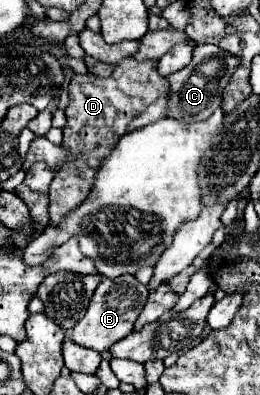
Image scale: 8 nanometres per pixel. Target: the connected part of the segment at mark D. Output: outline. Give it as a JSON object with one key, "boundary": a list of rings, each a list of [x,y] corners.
{"boundary":[[[128,57],[122,59],[118,63],[118,67],[114,69],[114,73],[106,79],[96,77],[96,75],[74,75],[72,83],[70,83],[70,103],[66,107],[66,125],[64,125],[64,147],[68,147],[68,151],[72,151],[72,163],[68,163],[68,167],[64,167],[64,171],[58,171],[50,183],[50,223],[58,225],[60,219],[76,209],[90,193],[92,183],[94,183],[94,175],[100,167],[100,163],[104,161],[104,157],[110,155],[112,147],[118,143],[118,139],[126,133],[130,133],[132,129],[140,129],[144,125],[150,125],[158,119],[162,119],[168,113],[168,81],[158,73],[156,69],[158,61],[142,61],[136,63],[136,59]]]}

